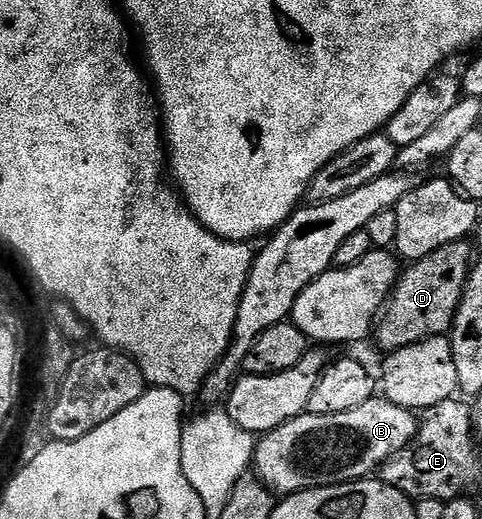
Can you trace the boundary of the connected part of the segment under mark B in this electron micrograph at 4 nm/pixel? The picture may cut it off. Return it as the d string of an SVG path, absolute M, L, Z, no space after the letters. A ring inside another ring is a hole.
M374 396L351 412L334 414L304 413L287 424L275 428L270 434L260 435L255 446L255 474L270 490L281 496L298 494L304 490L314 490L320 486L334 486L344 482L358 482L380 471L388 458L393 458L400 450L413 443L417 434L419 418L412 410L393 404L384 396Z

